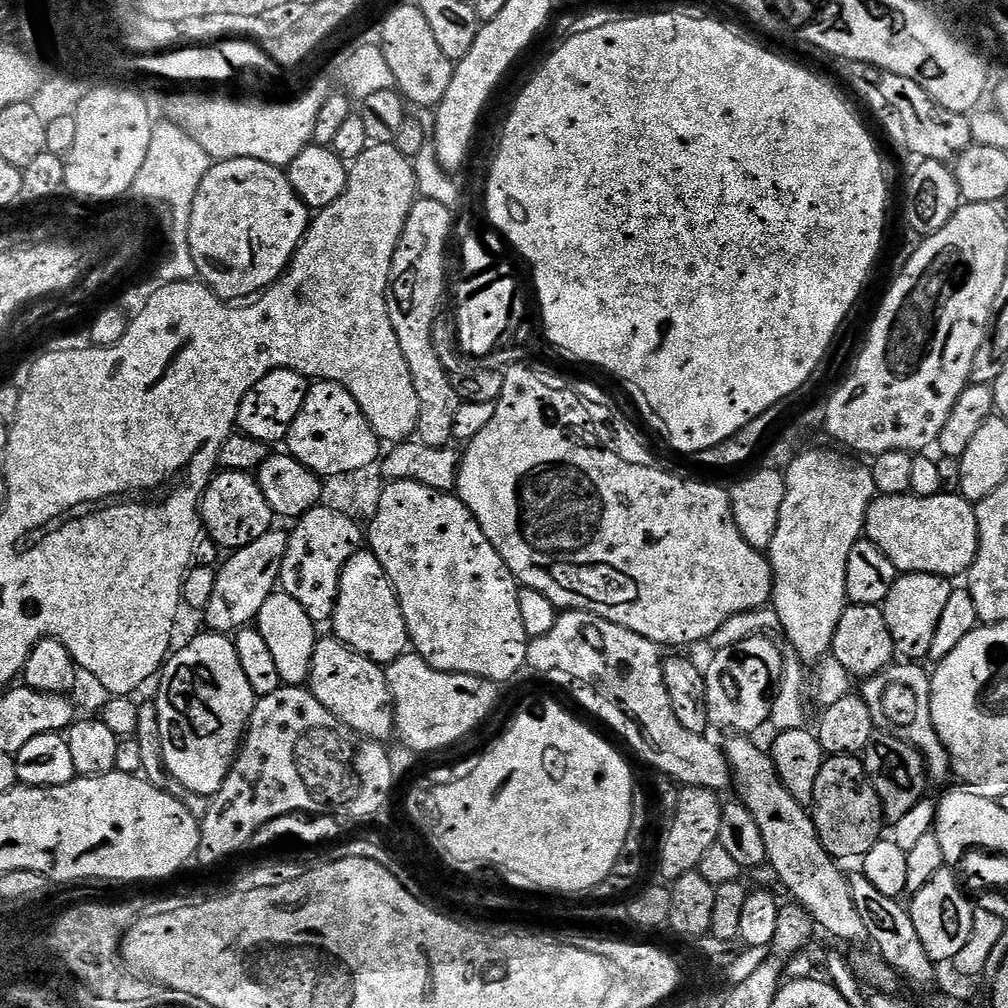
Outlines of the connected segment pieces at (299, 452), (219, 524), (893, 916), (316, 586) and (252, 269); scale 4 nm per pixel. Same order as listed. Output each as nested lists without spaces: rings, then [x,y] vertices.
[[[328,380],[313,383],[309,387],[306,402],[302,402],[302,410],[298,410],[298,418],[294,418],[294,422],[288,427],[286,447],[287,455],[305,464],[311,472],[315,472],[321,478],[360,471],[375,465],[382,456],[382,441],[362,414],[358,402],[354,402],[354,398],[341,384],[332,384]]]
[[[221,471],[213,475],[204,497],[200,499],[200,519],[206,536],[227,550],[245,548],[250,542],[273,531],[274,513],[266,494],[260,489],[259,479],[250,472]]]
[[[856,870],[848,876],[850,894],[854,898],[854,906],[858,906],[858,918],[868,931],[867,939],[876,943],[879,959],[883,960],[888,967],[896,971],[897,977],[904,980],[912,988],[917,988],[920,992],[928,992],[936,984],[937,961],[926,954],[926,946],[922,946],[922,938],[918,938],[918,930],[914,930],[912,913],[907,907],[903,908],[900,900],[886,898],[886,894],[878,891],[870,878],[866,878],[863,871]]]
[[[323,506],[311,508],[305,516],[295,521],[296,529],[291,529],[288,549],[282,562],[279,587],[287,596],[294,598],[306,610],[313,624],[331,621],[338,594],[342,570],[356,552],[361,551],[366,540],[366,532],[357,521],[342,513]]]
[[[234,158],[233,160],[218,160],[209,167],[206,178],[202,178],[202,186],[198,186],[198,194],[194,194],[194,206],[188,223],[188,250],[192,254],[192,262],[195,271],[200,271],[199,279],[207,284],[221,300],[225,302],[244,302],[249,298],[268,288],[288,268],[300,243],[304,241],[308,233],[310,223],[310,209],[307,204],[300,200],[300,196],[294,190],[294,186],[288,181],[288,174],[285,169],[276,168],[273,164],[267,164],[254,158]]]

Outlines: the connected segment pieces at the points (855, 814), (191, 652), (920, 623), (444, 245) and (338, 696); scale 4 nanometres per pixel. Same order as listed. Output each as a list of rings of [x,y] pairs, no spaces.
[[[828,756],[824,761],[822,770],[818,770],[818,782],[814,782],[814,798],[810,805],[812,821],[816,823],[816,829],[820,835],[822,846],[837,861],[863,858],[882,838],[880,832],[886,827],[884,807],[880,805],[878,794],[874,790],[872,781],[868,779],[868,771],[864,769],[863,759],[854,756]]]
[[[205,631],[203,635],[194,637],[185,648],[177,647],[169,655],[162,669],[164,681],[160,684],[160,697],[155,697],[154,703],[158,710],[160,741],[164,747],[164,766],[169,777],[184,784],[188,791],[211,798],[228,777],[258,697],[246,678],[246,670],[242,670],[235,643],[219,632]]]
[[[917,572],[897,575],[894,586],[882,605],[897,657],[908,662],[920,662],[928,656],[934,642],[934,630],[938,630],[938,618],[942,618],[942,610],[950,599],[953,587],[953,581],[943,576]]]
[[[417,199],[394,250],[388,290],[390,322],[394,326],[394,334],[398,334],[398,346],[402,346],[402,354],[406,354],[406,366],[410,366],[414,390],[418,390],[420,417],[415,435],[419,443],[435,448],[453,443],[454,414],[458,414],[462,403],[452,385],[449,369],[444,369],[436,353],[436,336],[432,333],[444,294],[446,298],[444,255],[448,252],[448,239],[452,236],[452,215],[453,209],[442,206],[442,202]]]
[[[335,638],[317,639],[312,672],[308,676],[307,687],[346,726],[350,726],[361,736],[384,742],[393,739],[396,727],[396,710],[392,703],[392,692],[388,688],[388,678],[381,665],[356,652]]]

